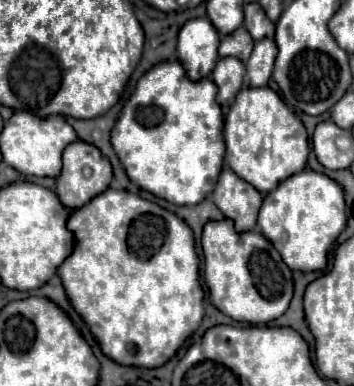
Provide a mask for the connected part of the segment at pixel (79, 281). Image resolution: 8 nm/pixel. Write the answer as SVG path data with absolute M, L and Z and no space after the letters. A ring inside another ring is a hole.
M108 188L84 208L74 210L68 218L68 228L76 236L76 246L64 264L60 264L58 274L74 310L90 326L102 352L124 366L158 368L166 364L182 342L200 326L204 316L204 290L198 280L198 254L190 226L170 210L148 202L138 194ZM126 232L128 236L136 236L136 254L126 244Z

